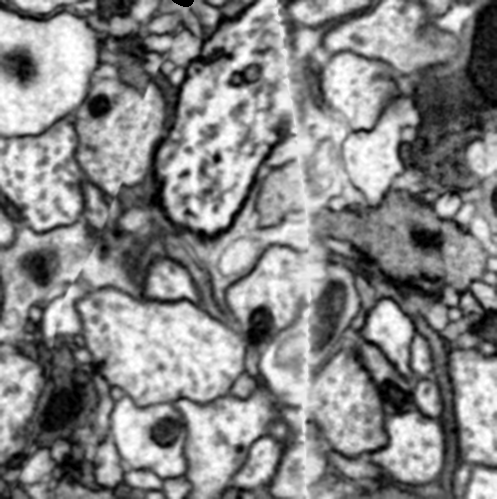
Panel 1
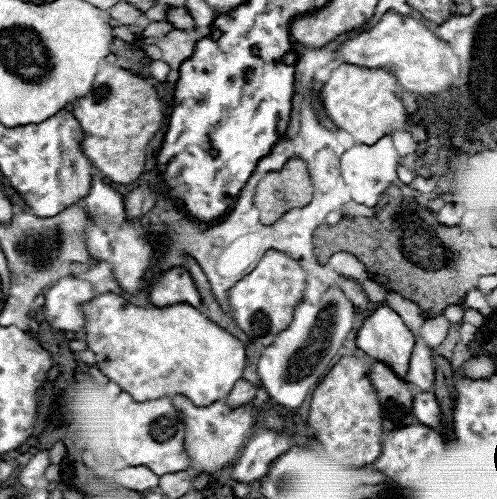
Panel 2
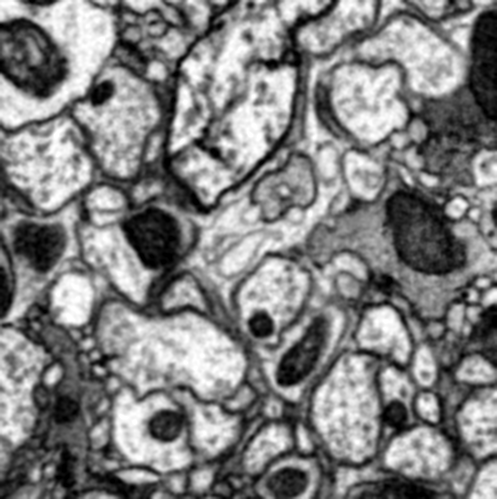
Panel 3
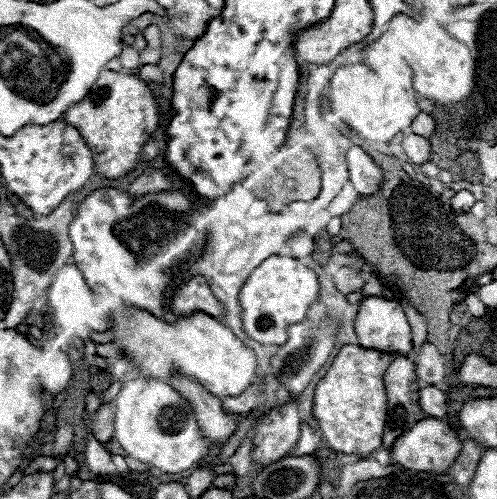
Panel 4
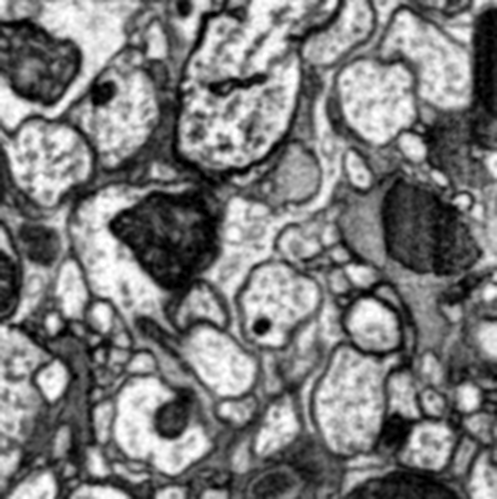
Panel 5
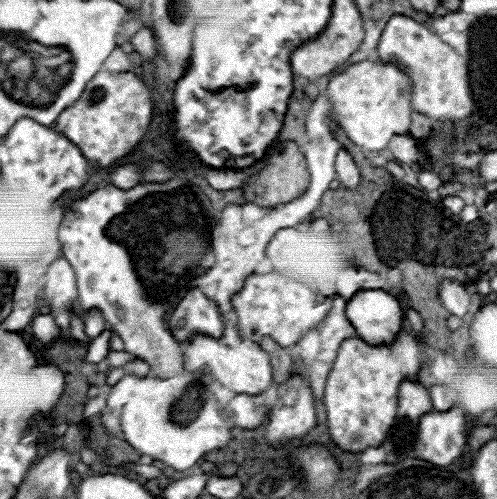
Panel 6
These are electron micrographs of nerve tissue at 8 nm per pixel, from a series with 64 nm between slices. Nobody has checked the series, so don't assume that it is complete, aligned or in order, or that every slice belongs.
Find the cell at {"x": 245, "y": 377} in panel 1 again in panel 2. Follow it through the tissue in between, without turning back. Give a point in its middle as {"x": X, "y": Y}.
{"x": 243, "y": 393}

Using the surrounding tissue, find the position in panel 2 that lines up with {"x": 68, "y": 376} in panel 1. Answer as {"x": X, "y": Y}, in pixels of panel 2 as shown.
{"x": 65, "y": 376}

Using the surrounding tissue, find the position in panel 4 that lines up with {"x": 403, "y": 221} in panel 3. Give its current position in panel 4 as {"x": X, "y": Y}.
{"x": 406, "y": 218}

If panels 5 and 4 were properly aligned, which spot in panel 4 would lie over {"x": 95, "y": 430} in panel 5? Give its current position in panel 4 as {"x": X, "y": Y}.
{"x": 98, "y": 427}

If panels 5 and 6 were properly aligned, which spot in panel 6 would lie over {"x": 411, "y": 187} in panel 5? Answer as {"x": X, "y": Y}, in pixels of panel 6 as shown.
{"x": 402, "y": 192}

